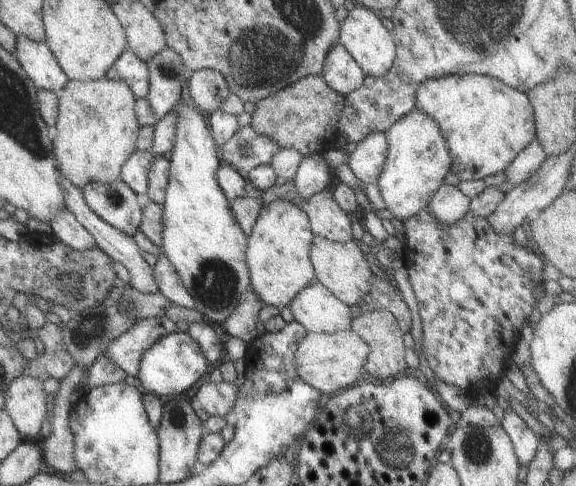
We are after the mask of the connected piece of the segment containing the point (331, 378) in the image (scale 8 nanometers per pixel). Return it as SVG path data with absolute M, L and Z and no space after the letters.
M353 331L305 333L296 344L294 369L297 376L321 392L336 393L356 382L364 374L363 363L368 355L368 346Z

